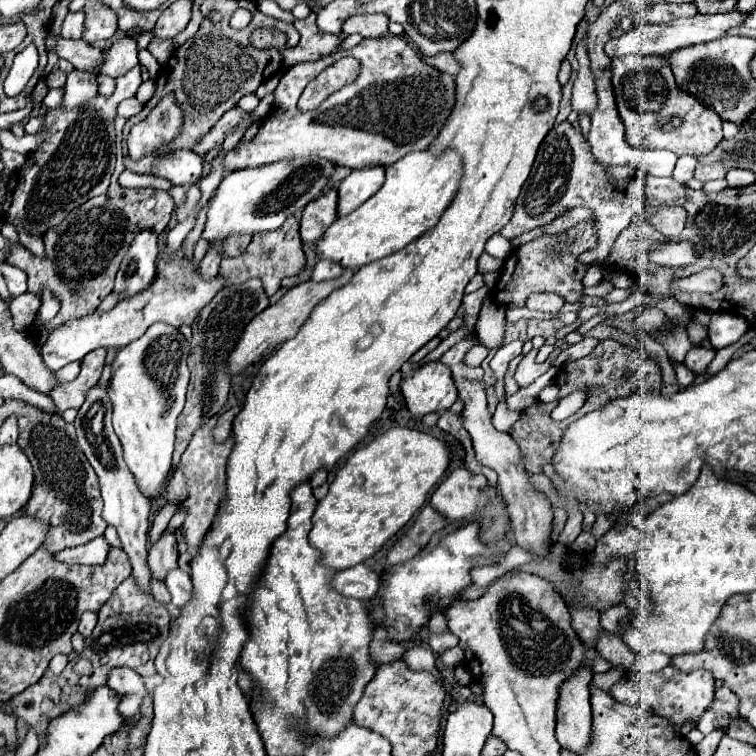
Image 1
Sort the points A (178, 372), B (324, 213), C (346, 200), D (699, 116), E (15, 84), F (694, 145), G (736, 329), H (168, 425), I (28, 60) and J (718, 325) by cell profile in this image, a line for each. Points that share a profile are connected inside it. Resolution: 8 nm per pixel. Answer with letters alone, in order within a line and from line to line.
A H
B
C
D F
E I
G J

